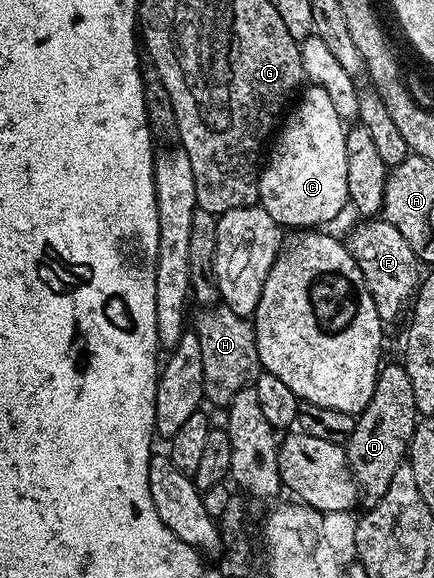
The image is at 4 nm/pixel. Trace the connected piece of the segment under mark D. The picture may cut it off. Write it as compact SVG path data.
M385 363L376 375L370 402L356 416L354 434L350 434L346 445L348 465L365 505L375 505L386 494L390 478L394 478L394 470L405 463L408 443L412 441L417 423L418 413L414 402L414 386L410 386L410 374L406 374L403 363Z

